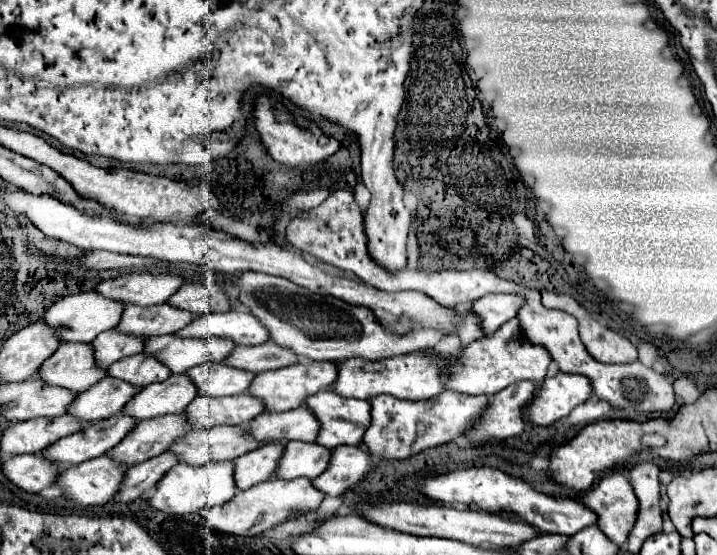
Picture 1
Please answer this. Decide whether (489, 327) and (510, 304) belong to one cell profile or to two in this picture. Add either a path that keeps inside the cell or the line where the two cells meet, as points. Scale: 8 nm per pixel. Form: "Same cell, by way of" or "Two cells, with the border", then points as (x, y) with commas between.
Same cell, by way of (491, 325)

